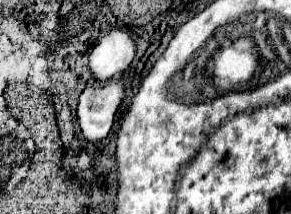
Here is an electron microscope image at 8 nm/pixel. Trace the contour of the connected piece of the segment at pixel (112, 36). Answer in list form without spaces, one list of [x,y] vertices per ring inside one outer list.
[[[111,29],[91,51],[89,69],[95,79],[105,81],[117,73],[127,71],[135,59],[137,43],[125,29]]]

